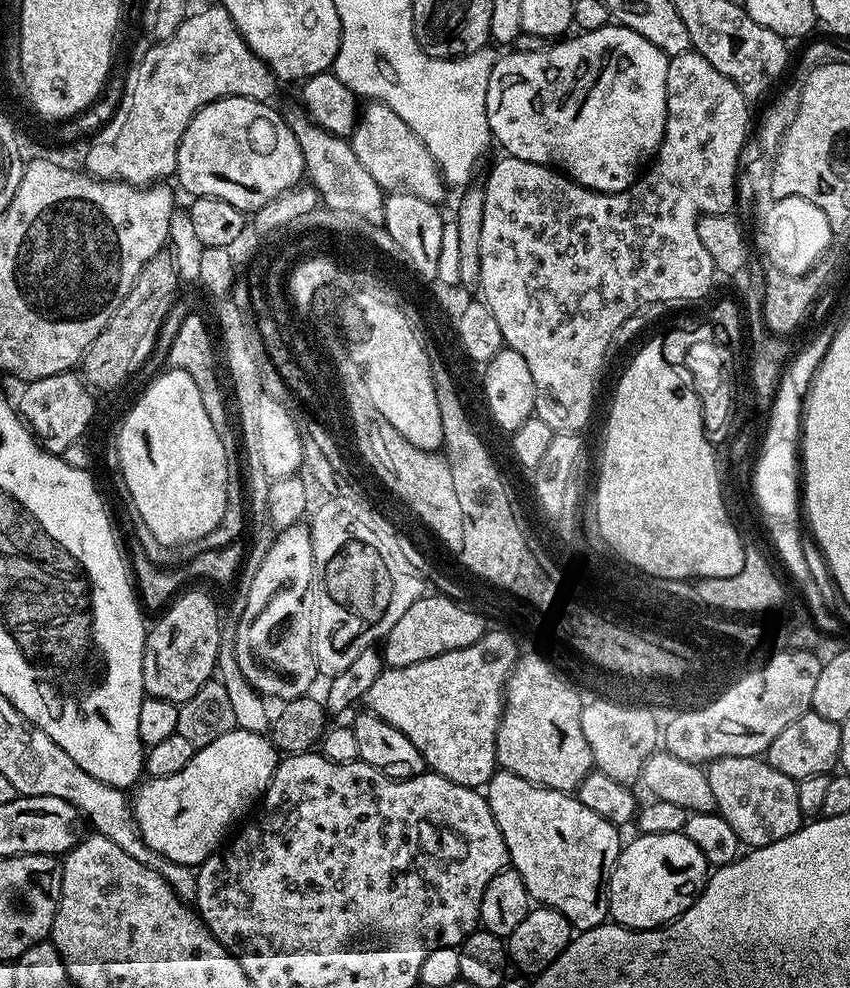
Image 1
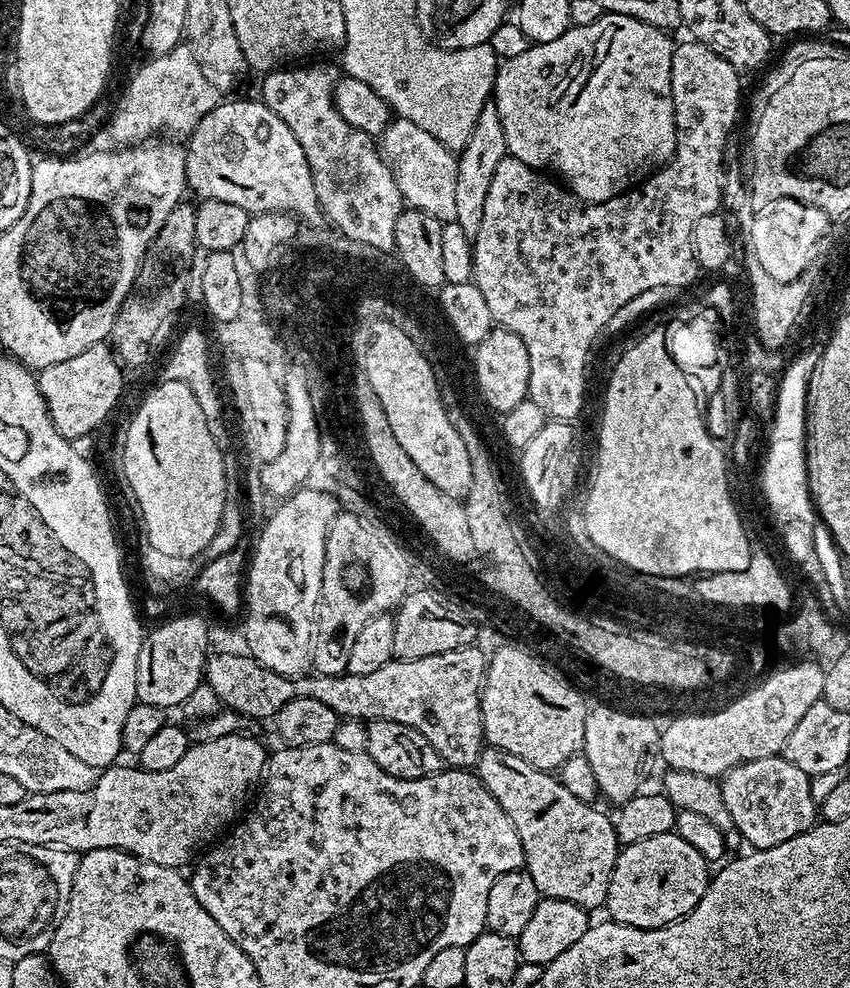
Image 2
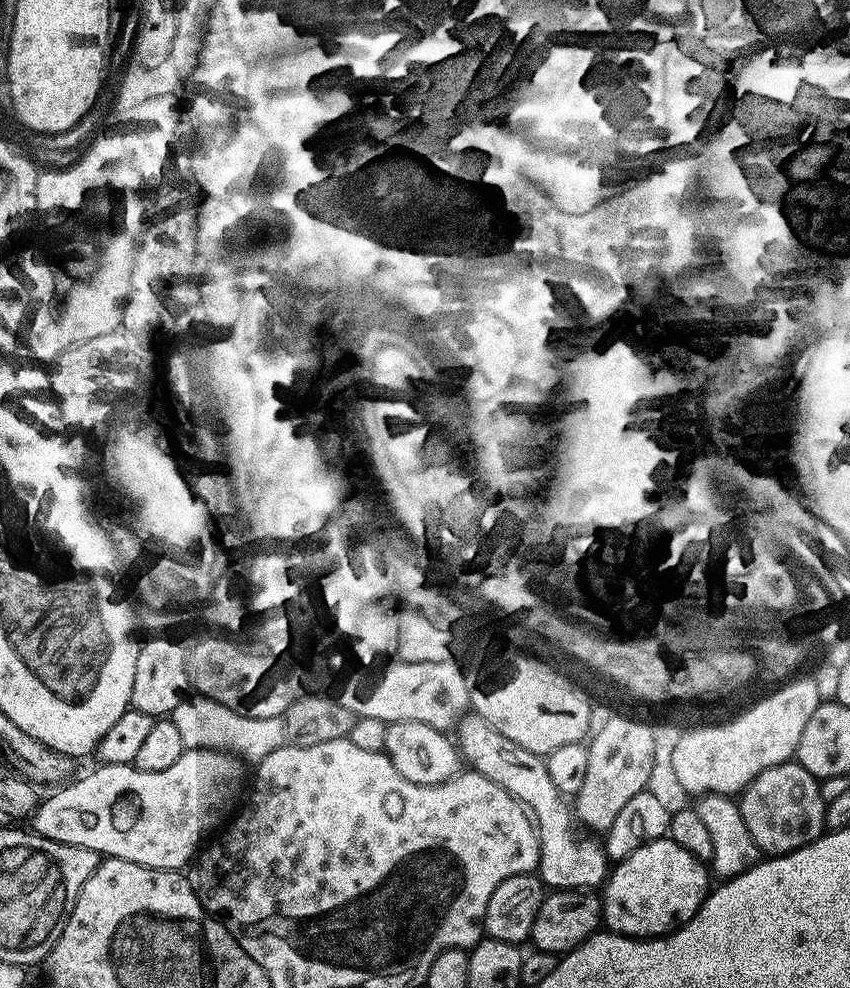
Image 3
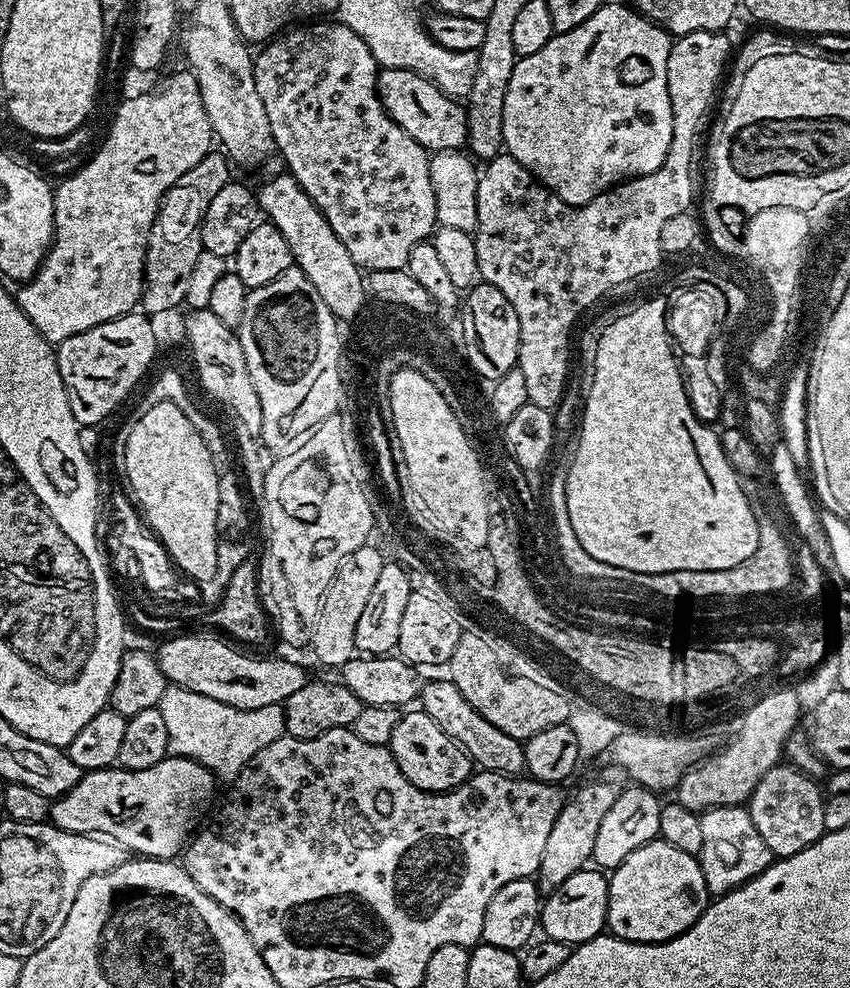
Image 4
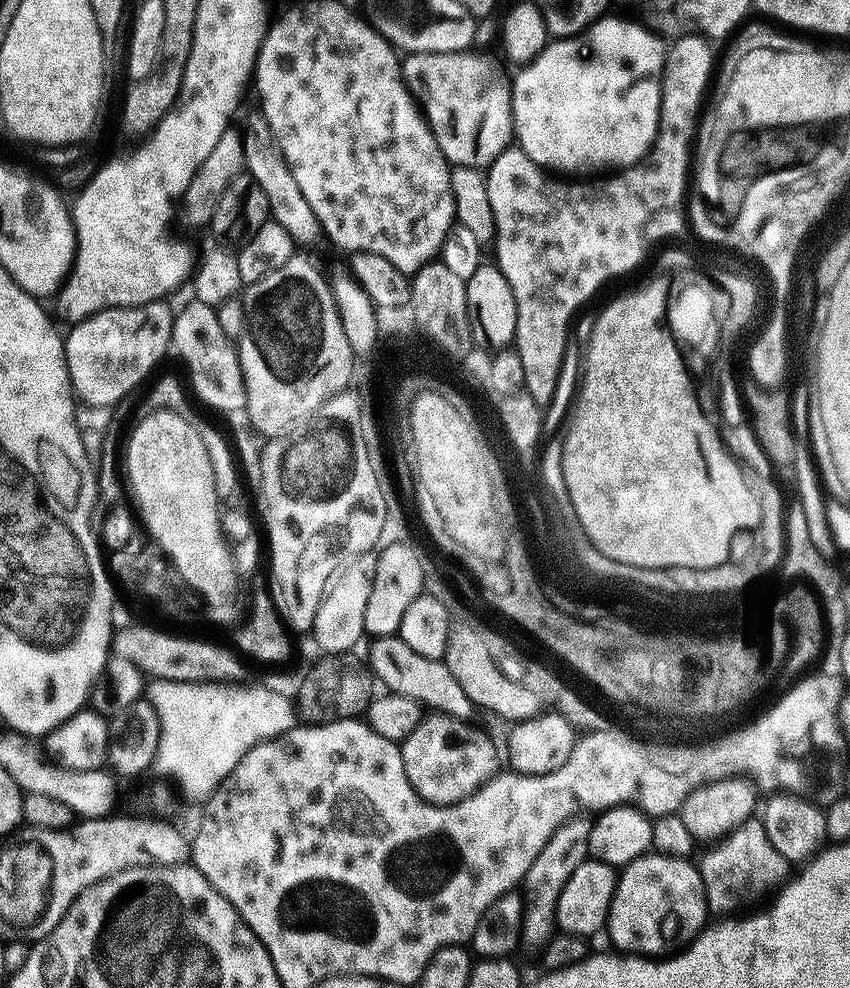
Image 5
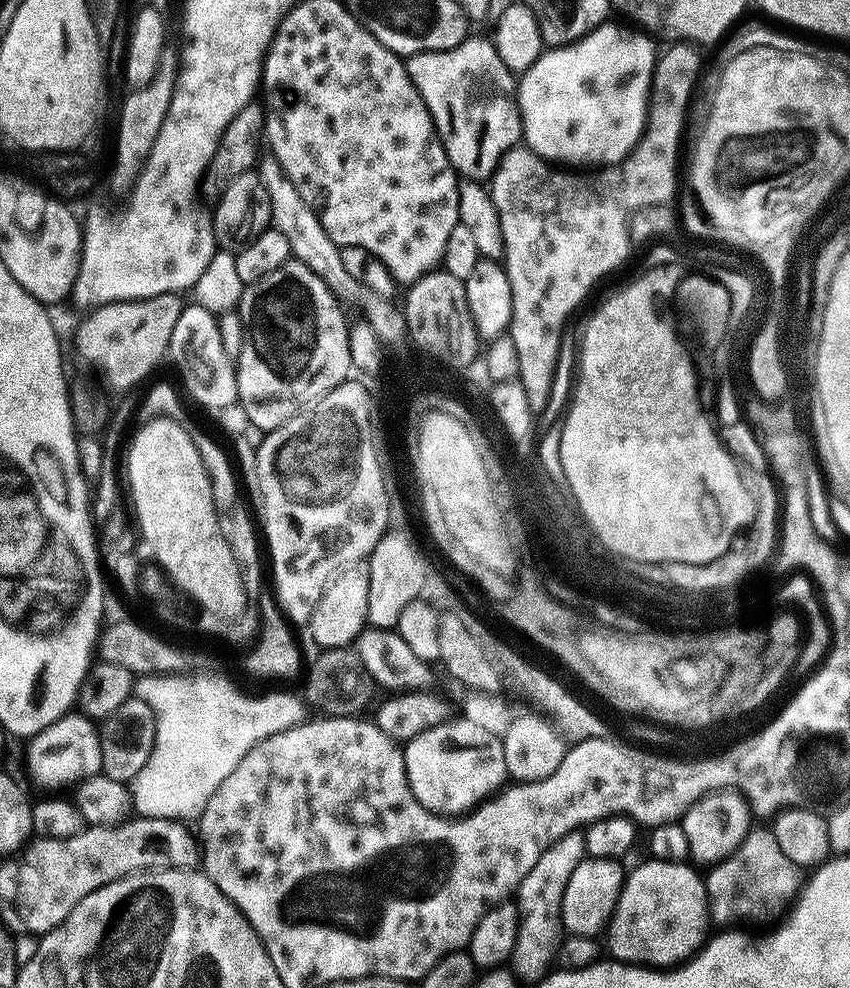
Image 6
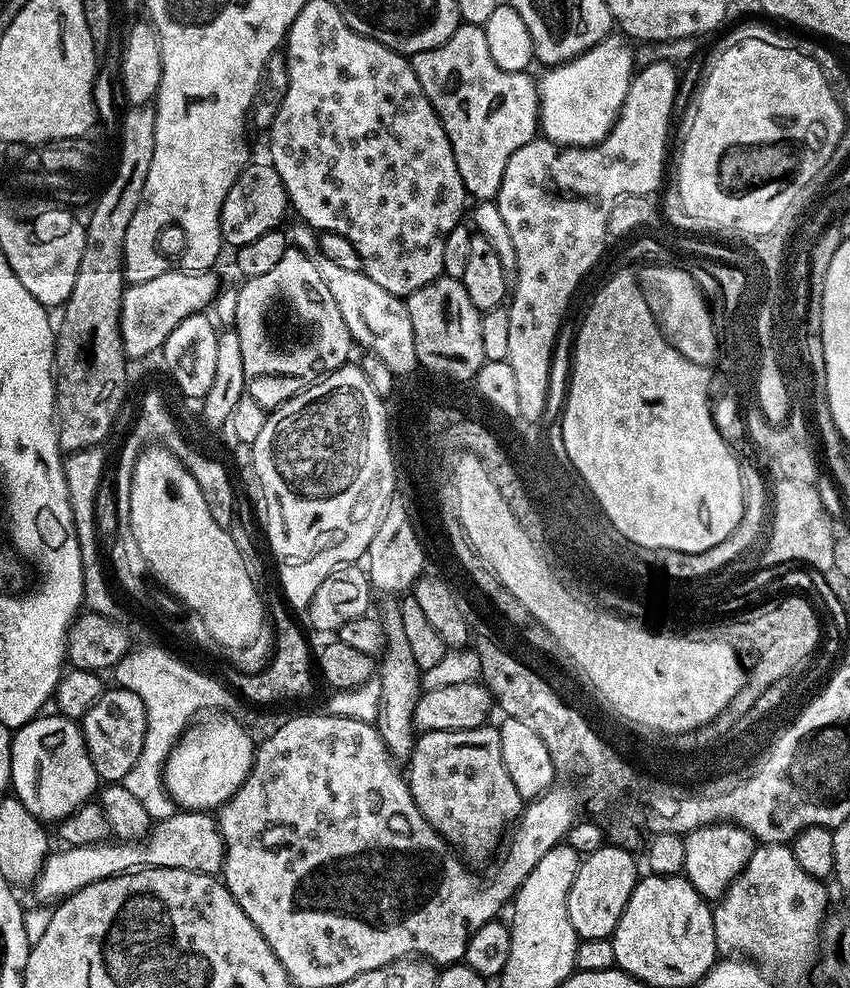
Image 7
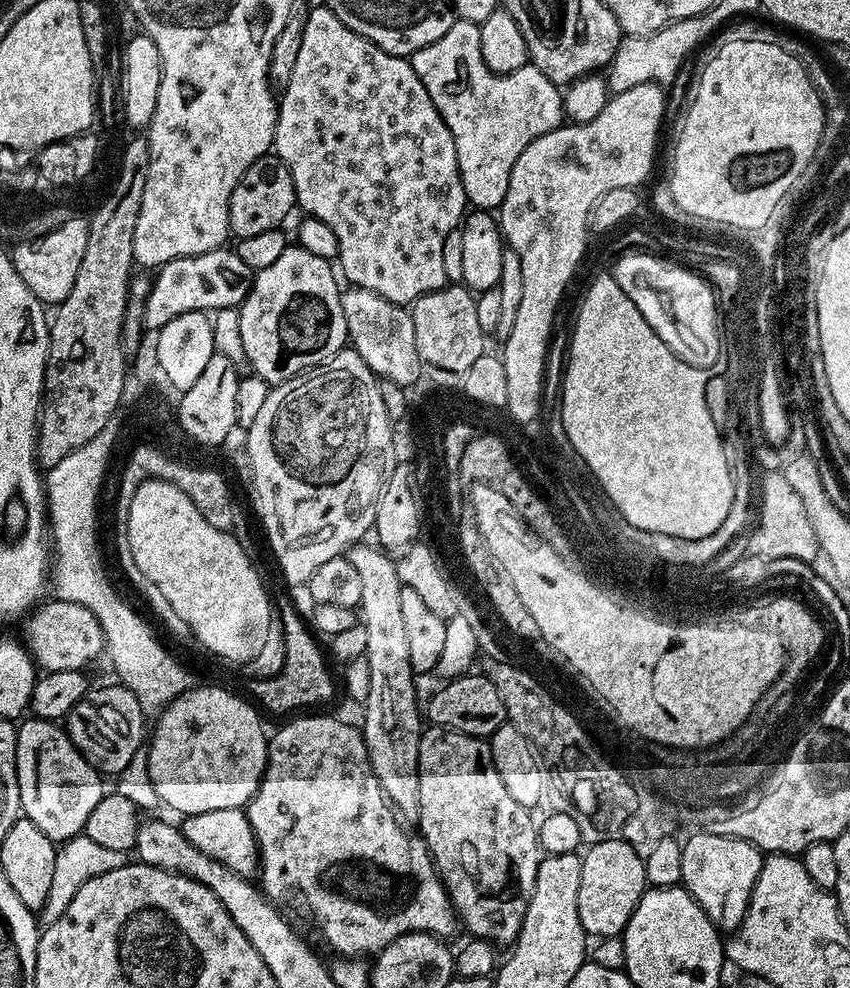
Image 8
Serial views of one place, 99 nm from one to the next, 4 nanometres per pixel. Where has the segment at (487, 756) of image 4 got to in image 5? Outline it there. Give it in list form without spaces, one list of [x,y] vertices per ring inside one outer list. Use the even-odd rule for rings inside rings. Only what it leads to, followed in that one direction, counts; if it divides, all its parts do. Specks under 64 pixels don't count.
[[[399,635],[379,636],[371,643],[372,653],[369,654],[367,663],[375,679],[379,683],[381,680],[388,692],[398,694],[402,698],[410,698],[425,709],[442,716],[451,716],[453,720],[471,721],[474,705],[470,698],[466,698],[462,686],[458,686],[454,674],[450,674],[443,660],[422,658],[422,654],[410,650],[410,646],[406,646],[406,642],[402,642]]]

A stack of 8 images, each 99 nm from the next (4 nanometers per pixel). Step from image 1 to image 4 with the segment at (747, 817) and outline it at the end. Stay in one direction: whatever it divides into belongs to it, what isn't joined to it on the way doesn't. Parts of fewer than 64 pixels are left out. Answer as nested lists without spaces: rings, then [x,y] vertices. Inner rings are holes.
[[[780,762],[761,778],[756,789],[748,797],[746,807],[750,818],[754,822],[754,826],[758,826],[758,834],[762,834],[762,842],[766,842],[766,846],[770,846],[773,857],[783,858],[798,854],[802,850],[806,850],[806,846],[810,846],[824,835],[822,814],[824,813],[826,796],[822,788],[822,793],[820,793],[820,788],[816,783],[817,781],[809,776],[808,773],[801,772],[795,766]]]

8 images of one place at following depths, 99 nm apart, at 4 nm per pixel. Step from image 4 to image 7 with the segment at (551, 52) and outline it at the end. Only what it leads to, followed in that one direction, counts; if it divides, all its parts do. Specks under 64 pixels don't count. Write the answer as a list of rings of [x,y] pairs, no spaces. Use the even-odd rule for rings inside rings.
[[[610,34],[581,56],[549,67],[548,73],[539,77],[539,131],[547,139],[565,148],[590,148],[607,138],[620,117],[620,107],[638,68],[631,46],[623,35]]]

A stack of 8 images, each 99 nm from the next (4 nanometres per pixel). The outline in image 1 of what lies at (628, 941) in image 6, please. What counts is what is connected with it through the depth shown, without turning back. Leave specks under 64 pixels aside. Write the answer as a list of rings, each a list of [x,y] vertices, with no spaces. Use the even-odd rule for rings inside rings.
[[[674,833],[636,834],[620,849],[616,865],[608,875],[608,914],[623,928],[647,930],[663,928],[677,920],[704,891],[710,866],[702,858],[702,850],[684,836]]]

